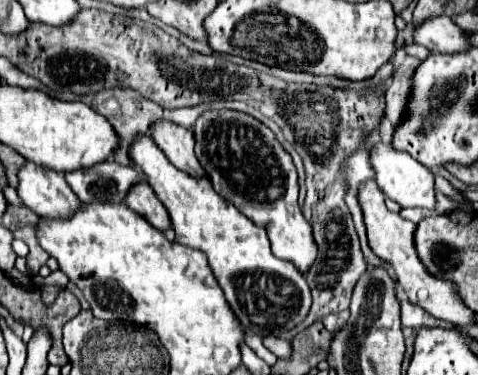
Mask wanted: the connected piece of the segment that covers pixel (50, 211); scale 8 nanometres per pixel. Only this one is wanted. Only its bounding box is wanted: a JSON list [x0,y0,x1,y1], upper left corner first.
[18,161,80,217]

